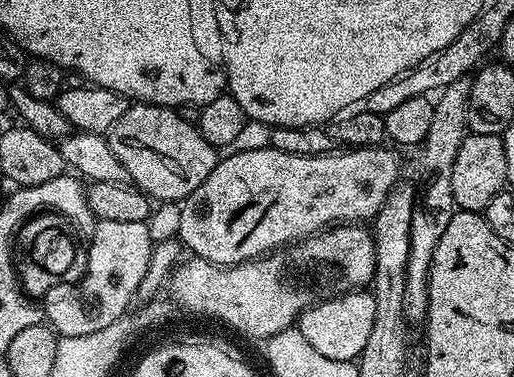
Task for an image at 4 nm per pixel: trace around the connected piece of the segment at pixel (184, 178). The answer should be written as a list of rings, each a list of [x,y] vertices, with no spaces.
[[[129,104],[126,115],[122,115],[118,123],[114,123],[114,127],[106,136],[114,155],[118,155],[119,161],[126,166],[126,171],[130,171],[132,184],[160,203],[183,202],[194,190],[202,187],[202,179],[206,179],[206,175],[214,171],[218,160],[217,146],[206,143],[197,126],[182,119],[175,108],[167,105]]]

